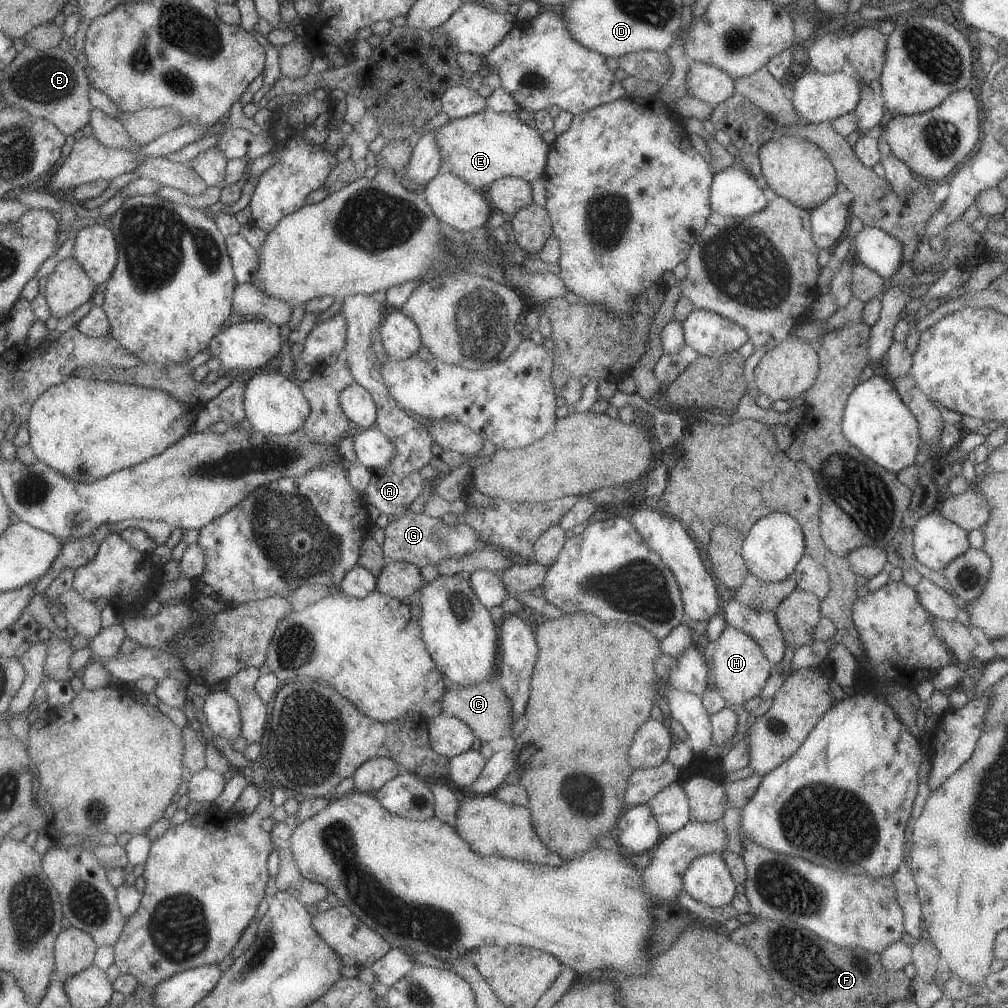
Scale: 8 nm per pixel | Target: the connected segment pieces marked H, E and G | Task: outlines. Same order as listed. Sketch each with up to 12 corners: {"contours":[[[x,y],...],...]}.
{"contours":[[[727,626],[713,643],[716,691],[743,708],[771,674],[757,642]],[[513,113],[437,129],[449,173],[484,191],[543,176],[550,146]],[[410,511],[383,529],[387,561],[417,569],[487,547],[465,523]]]}

